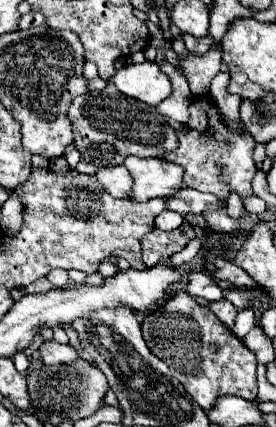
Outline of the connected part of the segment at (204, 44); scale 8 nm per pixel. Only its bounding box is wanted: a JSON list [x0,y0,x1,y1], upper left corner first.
[183,34,215,56]

